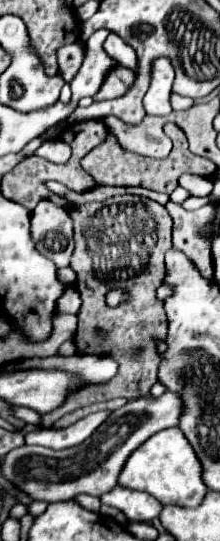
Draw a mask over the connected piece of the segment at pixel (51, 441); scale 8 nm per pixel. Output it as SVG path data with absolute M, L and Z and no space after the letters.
M108 410L94 412L94 414L78 420L76 424L64 428L64 430L56 430L56 428L38 428L38 430L32 430L26 436L26 444L36 444L36 446L52 448L52 450L64 450L64 448L78 446L88 436L92 436L92 432L108 418L108 414L110 414Z

